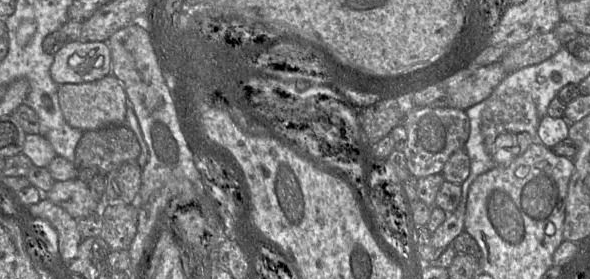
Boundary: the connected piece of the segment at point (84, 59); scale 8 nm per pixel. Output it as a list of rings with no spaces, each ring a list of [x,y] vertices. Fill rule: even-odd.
[[[106,41],[67,42],[54,55],[50,68],[58,85],[91,82],[110,73],[111,53]]]

